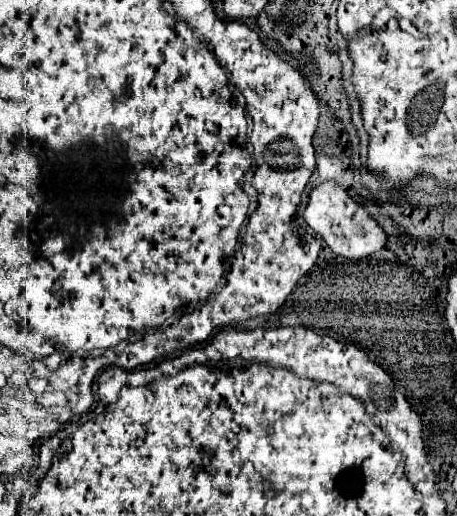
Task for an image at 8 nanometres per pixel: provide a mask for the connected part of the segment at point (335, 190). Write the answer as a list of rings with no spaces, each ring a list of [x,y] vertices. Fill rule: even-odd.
[[[321,183],[309,193],[309,203],[305,209],[305,223],[315,231],[317,237],[321,237],[329,249],[337,255],[349,257],[349,259],[361,259],[367,257],[381,247],[385,247],[387,235],[381,229],[381,225],[365,211],[361,203],[357,203],[345,187],[337,183]]]

